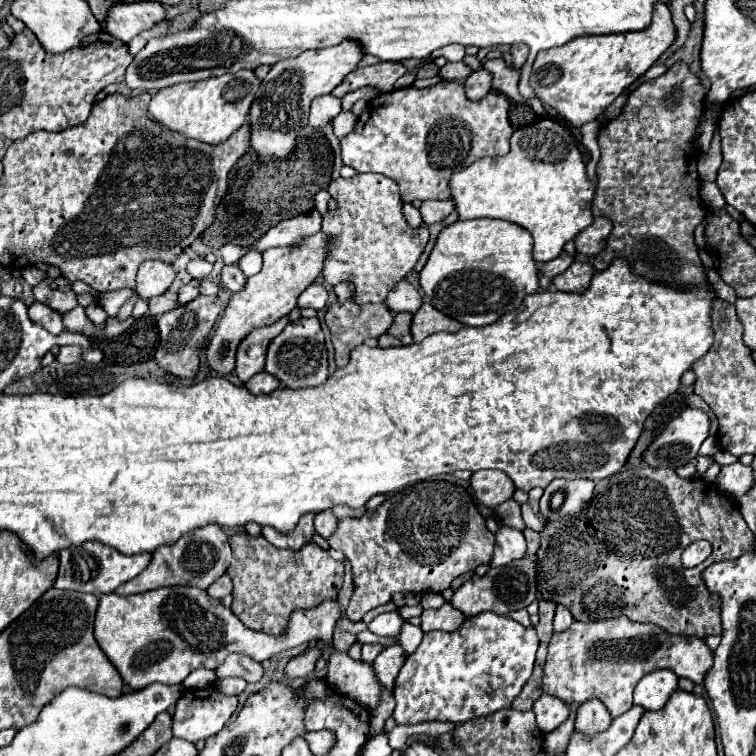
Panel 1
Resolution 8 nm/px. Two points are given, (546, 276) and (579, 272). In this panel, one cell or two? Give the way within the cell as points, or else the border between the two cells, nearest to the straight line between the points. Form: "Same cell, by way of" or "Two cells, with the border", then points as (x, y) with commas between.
Two cells, with the border (551, 283), (554, 277), (557, 277), (560, 273), (565, 273), (566, 269), (575, 261)

